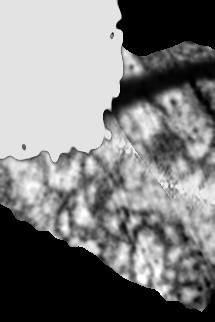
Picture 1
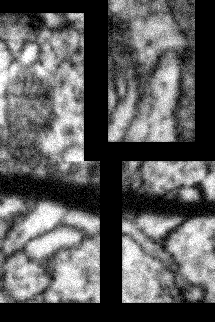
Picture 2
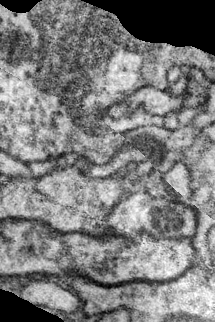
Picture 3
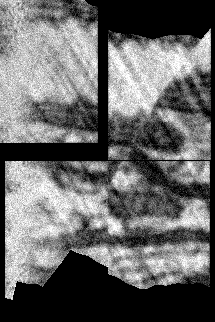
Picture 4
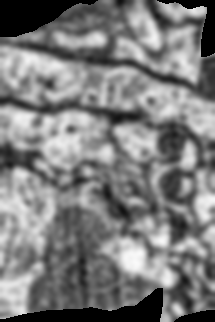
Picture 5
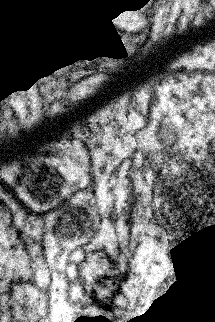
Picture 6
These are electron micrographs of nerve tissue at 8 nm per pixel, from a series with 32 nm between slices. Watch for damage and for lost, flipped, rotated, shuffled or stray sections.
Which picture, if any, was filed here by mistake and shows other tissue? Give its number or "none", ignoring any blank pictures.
4

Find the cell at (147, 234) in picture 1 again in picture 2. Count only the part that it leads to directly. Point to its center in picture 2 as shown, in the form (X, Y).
(20, 280)

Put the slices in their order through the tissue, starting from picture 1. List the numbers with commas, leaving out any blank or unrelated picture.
1, 5, 3, 6, 2

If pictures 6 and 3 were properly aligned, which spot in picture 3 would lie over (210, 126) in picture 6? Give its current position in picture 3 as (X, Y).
(35, 106)

